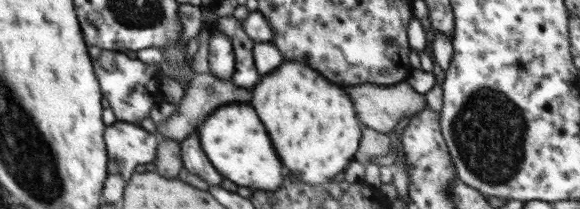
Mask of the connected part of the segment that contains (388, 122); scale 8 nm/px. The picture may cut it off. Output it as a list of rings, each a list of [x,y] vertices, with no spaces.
[[[402,81],[390,86],[378,86],[377,84],[362,83],[352,86],[345,85],[344,93],[352,100],[354,111],[358,121],[367,129],[374,130],[382,134],[393,133],[399,121],[404,117],[412,118],[420,111],[426,109],[426,98],[410,86],[408,81]]]

